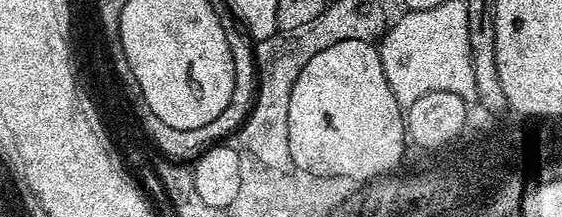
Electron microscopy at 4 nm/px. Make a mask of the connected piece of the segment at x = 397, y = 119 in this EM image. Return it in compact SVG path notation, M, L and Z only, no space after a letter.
M341 40L341 44L329 44L325 52L317 52L317 56L301 68L301 76L297 76L297 84L293 84L293 96L289 96L289 125L291 154L295 154L295 162L307 170L319 171L319 174L352 173L364 180L382 179L402 160L403 145L409 142L405 114L389 88L389 80L385 80L379 51L365 40Z

